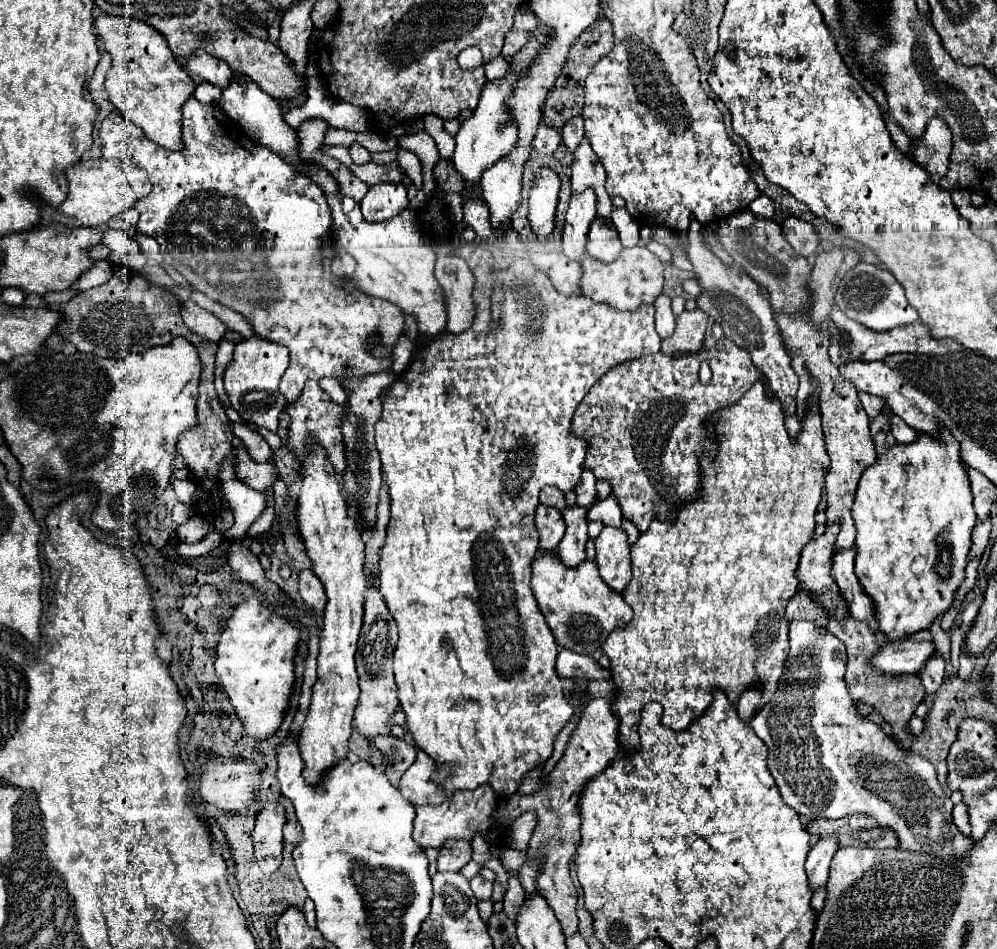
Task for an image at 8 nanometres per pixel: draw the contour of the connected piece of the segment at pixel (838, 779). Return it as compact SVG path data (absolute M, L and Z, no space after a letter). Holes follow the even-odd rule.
M792 621L788 637L790 651L778 681L780 687L776 689L772 701L750 721L754 733L768 747L768 769L784 803L806 819L840 819L852 813L868 813L876 817L880 825L898 833L902 849L934 857L964 855L974 841L964 837L956 825L952 825L952 801L944 795L930 761L904 749L896 739L886 735L880 725L868 721L856 711L858 703L848 693L844 681L848 661L846 645L812 621ZM794 683L802 687L788 689L788 685Z

